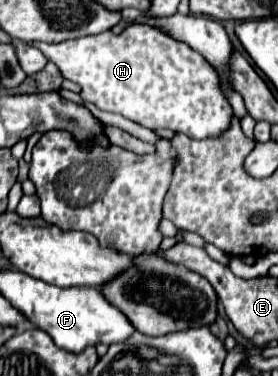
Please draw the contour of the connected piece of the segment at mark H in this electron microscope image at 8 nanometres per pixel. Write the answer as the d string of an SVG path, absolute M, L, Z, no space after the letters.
M131 23L119 35L107 31L99 35L61 41L55 45L41 41L29 41L29 45L37 47L51 63L55 63L65 79L75 81L81 87L79 95L83 101L93 103L101 111L119 113L135 123L141 123L147 129L169 129L173 133L183 133L191 139L221 137L231 127L233 107L221 89L215 69L201 53L191 49L187 43L173 39L161 27Z

